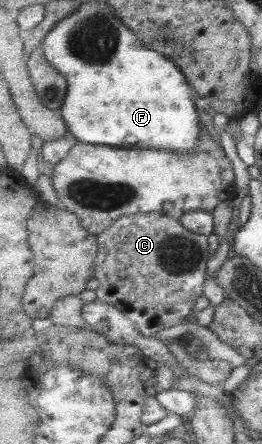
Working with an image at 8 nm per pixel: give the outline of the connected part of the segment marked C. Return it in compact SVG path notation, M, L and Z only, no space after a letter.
M157 212L149 214L125 215L106 230L96 235L99 246L98 260L95 262L95 278L99 282L96 289L97 298L103 302L119 308L127 318L130 318L145 338L157 336L157 332L183 324L187 316L193 312L197 300L203 296L205 286L205 269L207 262L211 260L211 248L207 236L193 232L193 236L181 226L179 222L167 220L163 214L163 226L157 226L155 218L159 218Z

